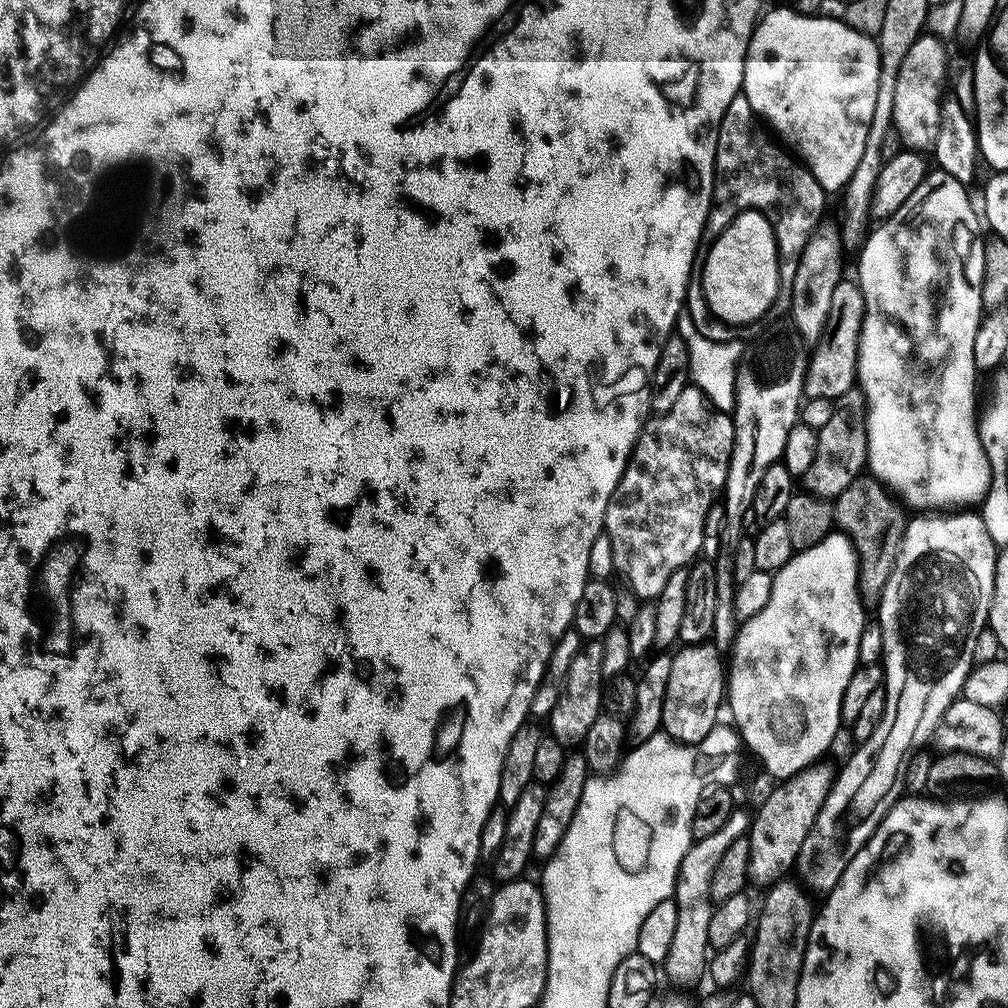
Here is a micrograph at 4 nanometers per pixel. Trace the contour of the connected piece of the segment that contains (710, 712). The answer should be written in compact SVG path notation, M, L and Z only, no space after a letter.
M701 642L698 644L689 644L679 649L680 653L675 653L672 656L672 665L670 666L670 682L666 682L666 698L664 699L664 709L662 710L662 730L663 732L672 737L673 740L678 740L682 744L701 744L704 739L710 734L710 730L714 730L718 721L721 719L720 708L722 712L722 705L726 700L726 660L722 657L721 649L717 648L715 643Z

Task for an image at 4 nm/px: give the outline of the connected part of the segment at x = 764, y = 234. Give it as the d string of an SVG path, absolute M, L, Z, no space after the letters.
M749 210L739 212L734 219L711 241L708 253L703 253L704 273L698 276L700 285L706 294L706 302L717 318L729 326L750 324L754 320L767 317L768 308L774 302L779 290L779 258L776 253L776 230L771 219L763 211Z

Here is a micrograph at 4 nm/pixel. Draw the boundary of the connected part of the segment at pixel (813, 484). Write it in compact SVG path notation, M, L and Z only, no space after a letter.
M854 386L838 397L834 404L830 422L826 422L826 426L816 433L818 454L814 454L814 462L802 478L805 493L831 501L835 501L836 496L850 486L850 482L858 479L868 462L868 410L864 393Z

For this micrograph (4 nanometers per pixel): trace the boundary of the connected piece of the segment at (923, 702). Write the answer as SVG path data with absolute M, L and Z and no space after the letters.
M966 513L920 514L918 518L911 517L905 525L900 553L878 605L878 623L884 643L882 687L888 694L886 710L874 734L870 734L870 738L857 747L860 749L845 762L844 769L839 769L810 834L806 834L806 842L802 842L795 871L800 872L799 883L809 893L827 894L834 890L834 886L838 886L854 854L866 846L888 811L905 795L906 761L913 752L923 749L927 740L929 743L933 739L940 719L963 693L966 678L972 673L974 646L978 646L978 634L982 634L987 625L988 611L994 598L998 545L986 529L983 515Z

